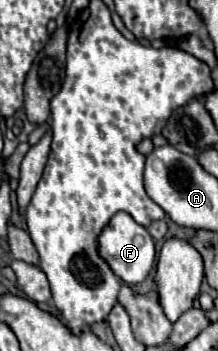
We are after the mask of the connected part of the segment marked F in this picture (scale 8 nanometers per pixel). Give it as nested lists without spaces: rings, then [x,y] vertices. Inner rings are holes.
[[[117,212],[109,220],[109,224],[101,230],[101,234],[97,238],[97,246],[99,246],[99,256],[109,264],[113,274],[119,276],[125,284],[143,282],[147,278],[147,274],[151,272],[151,268],[153,268],[153,262],[155,262],[153,238],[149,236],[149,232],[143,226],[139,226],[125,212]]]

